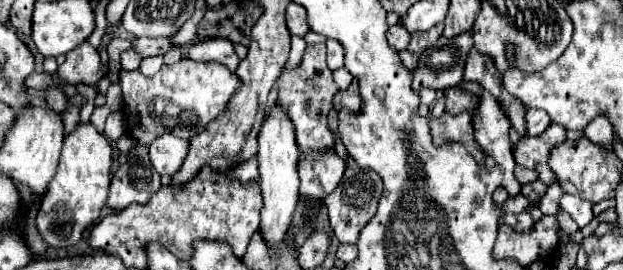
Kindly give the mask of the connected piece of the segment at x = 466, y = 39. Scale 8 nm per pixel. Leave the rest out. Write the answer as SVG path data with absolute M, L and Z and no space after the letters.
M463 32L455 38L441 36L435 46L431 46L425 54L419 56L419 68L413 72L413 90L421 90L425 86L451 88L463 82L463 70L469 52L473 50L473 32Z

